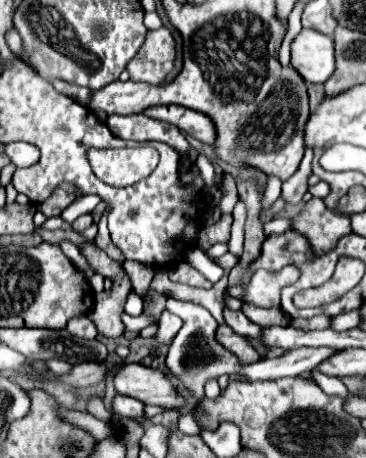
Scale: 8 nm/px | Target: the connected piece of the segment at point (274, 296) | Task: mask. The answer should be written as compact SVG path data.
M284 266L280 272L260 270L252 276L252 280L246 286L228 288L228 294L260 308L272 308L280 306L282 288L294 284L298 278L300 278L300 268L296 266Z

